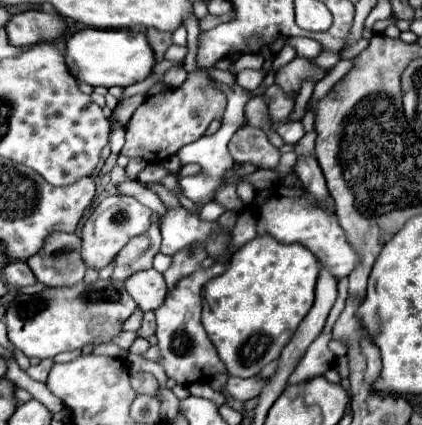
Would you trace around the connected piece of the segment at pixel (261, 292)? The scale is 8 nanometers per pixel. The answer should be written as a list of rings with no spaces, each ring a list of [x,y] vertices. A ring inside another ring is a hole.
[[[257,235],[233,253],[223,275],[205,283],[203,327],[229,375],[259,375],[267,363],[279,357],[315,301],[317,275],[319,261],[307,247],[283,245],[271,235]]]

